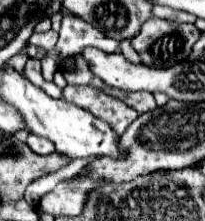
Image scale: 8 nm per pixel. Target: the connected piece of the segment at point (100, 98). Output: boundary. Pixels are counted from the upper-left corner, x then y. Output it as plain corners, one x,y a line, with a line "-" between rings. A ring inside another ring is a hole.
67,85
63,89
63,99
69,103
75,103
83,109
87,109
89,113
93,113
95,117
99,117
101,121
109,123
111,129
115,129
117,135
123,135
125,129
137,119
137,111
131,109
129,105
125,105
119,99
113,99
109,95
105,95
99,89
89,89
89,87
75,87
75,85

